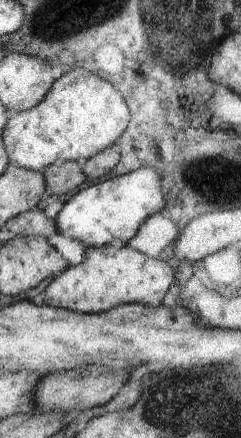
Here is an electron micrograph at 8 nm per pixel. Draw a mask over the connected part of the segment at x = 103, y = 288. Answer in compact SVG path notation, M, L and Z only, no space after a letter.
M127 244L90 247L84 260L56 275L45 288L44 304L84 314L108 312L120 305L140 303L160 306L172 289L174 268L165 260L149 257Z

